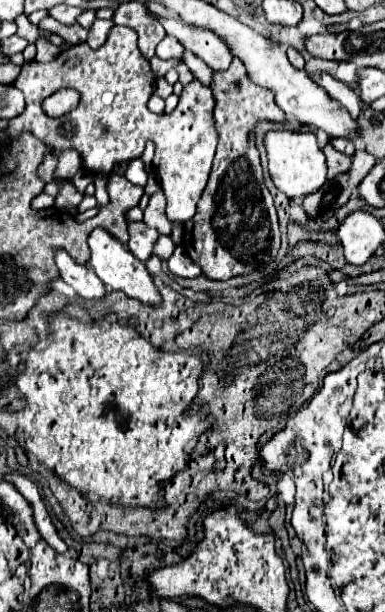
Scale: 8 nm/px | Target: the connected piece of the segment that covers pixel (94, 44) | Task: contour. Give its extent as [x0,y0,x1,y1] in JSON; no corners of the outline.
[87,18,115,48]

